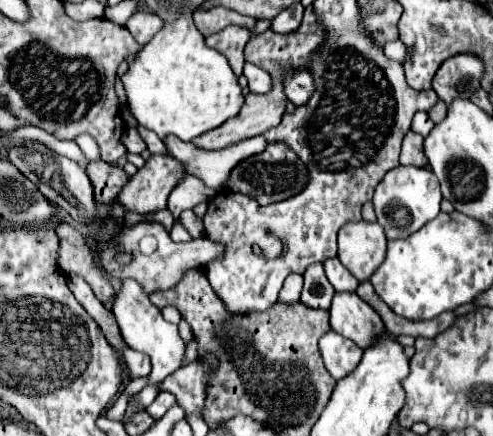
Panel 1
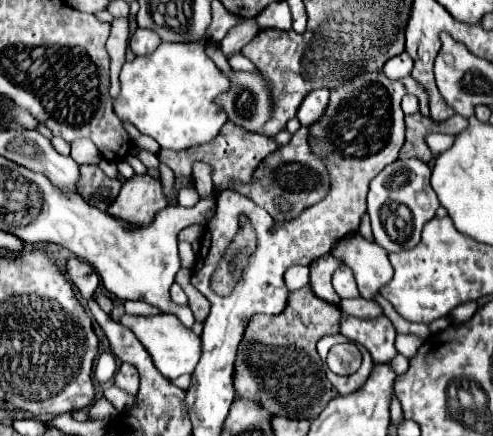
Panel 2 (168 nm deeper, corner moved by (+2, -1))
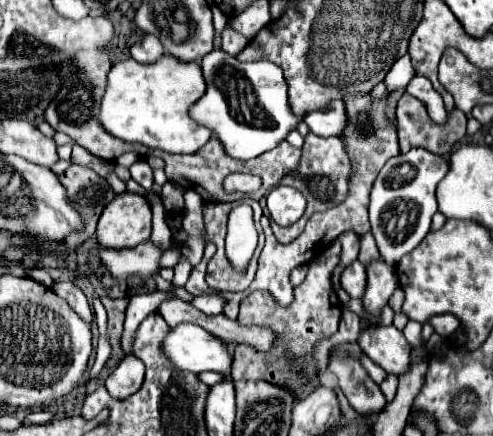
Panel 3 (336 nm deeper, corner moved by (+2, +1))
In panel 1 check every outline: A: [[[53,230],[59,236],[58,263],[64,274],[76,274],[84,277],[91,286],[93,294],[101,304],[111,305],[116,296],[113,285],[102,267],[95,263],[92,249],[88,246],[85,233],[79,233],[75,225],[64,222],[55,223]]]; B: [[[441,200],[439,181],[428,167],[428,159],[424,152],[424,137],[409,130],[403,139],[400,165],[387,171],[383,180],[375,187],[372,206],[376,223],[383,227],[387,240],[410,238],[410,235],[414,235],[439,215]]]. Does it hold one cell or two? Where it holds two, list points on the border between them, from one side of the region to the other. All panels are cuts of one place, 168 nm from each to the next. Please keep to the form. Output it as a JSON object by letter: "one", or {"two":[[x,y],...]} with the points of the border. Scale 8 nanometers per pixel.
{"A":"one","B":{"two":[[400,164],[414,166],[427,167]]}}

